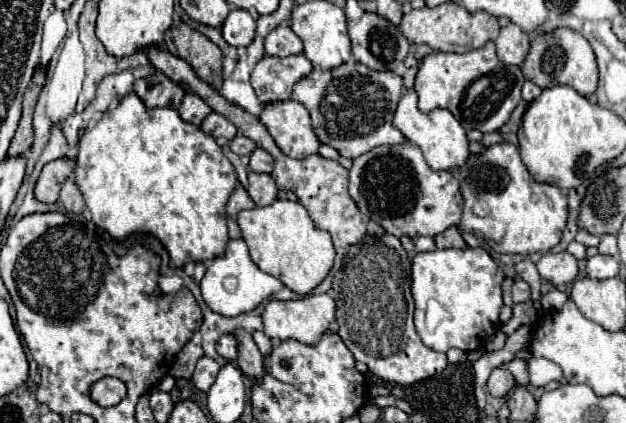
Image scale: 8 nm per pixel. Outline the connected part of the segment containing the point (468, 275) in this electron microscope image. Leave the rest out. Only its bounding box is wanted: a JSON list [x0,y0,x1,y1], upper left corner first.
[412,248,502,350]

